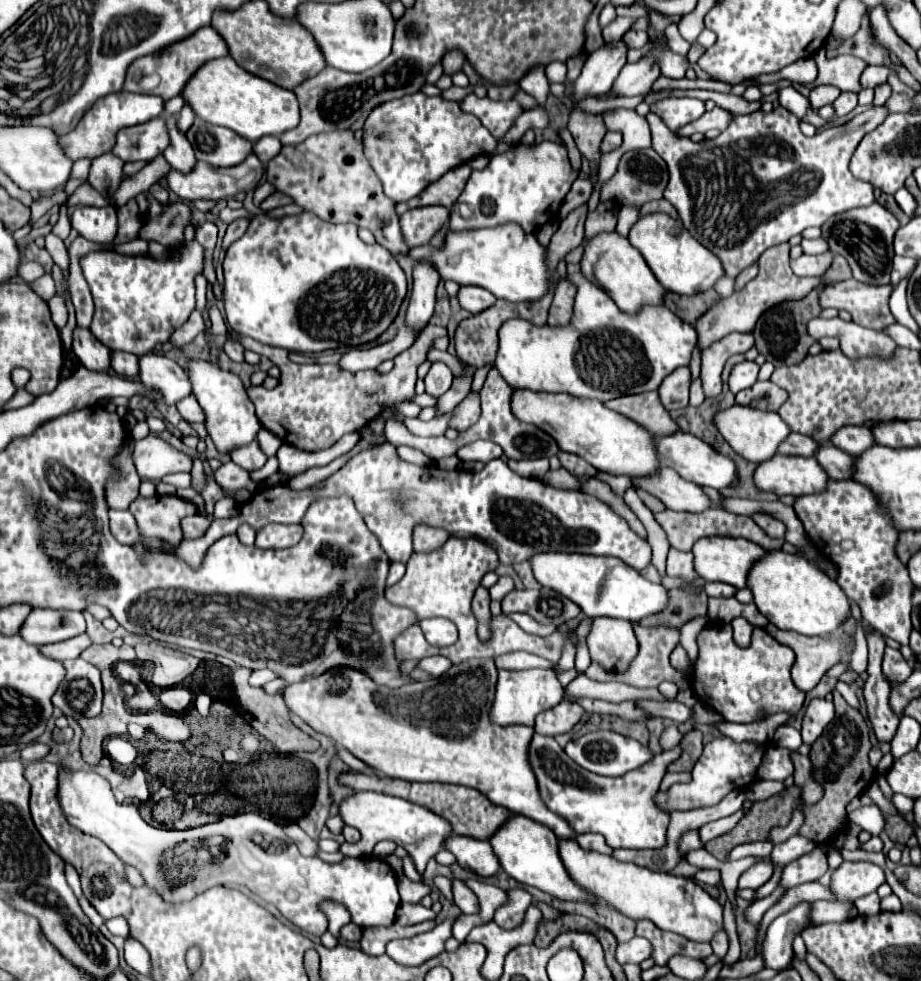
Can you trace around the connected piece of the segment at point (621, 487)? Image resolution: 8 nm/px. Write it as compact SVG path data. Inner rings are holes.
M598 473L598 479L600 481L606 481L612 487L612 491L616 495L620 495L620 497L624 497L626 489L632 487L632 481L628 477L612 477L612 475L606 475L606 473Z

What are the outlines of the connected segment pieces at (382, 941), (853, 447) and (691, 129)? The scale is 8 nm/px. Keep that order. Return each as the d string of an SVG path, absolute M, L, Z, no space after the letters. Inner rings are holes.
M428 921L428 923L410 925L410 927L402 927L400 923L392 923L388 927L368 927L362 933L360 945L362 945L362 951L368 953L368 955L384 955L384 949L386 949L388 941L426 933L426 931L434 929L434 925L436 925L434 921Z
M860 425L860 427L842 427L840 431L836 431L836 435L832 435L830 443L836 445L838 449L850 453L852 457L862 455L872 445L876 445L872 429L864 427L864 425Z
M714 107L712 111L706 111L700 119L696 119L696 121L680 127L680 131L674 131L674 133L676 133L676 137L690 137L692 133L698 133L698 131L706 133L708 129L720 129L720 131L724 131L728 127L730 119L732 119L732 113L728 113L728 111L720 109L720 107Z

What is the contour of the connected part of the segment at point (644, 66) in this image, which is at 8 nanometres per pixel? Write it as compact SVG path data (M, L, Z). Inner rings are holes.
M646 55L634 65L624 65L620 75L612 85L612 93L616 97L636 97L650 91L654 79L660 77L658 63L654 55Z

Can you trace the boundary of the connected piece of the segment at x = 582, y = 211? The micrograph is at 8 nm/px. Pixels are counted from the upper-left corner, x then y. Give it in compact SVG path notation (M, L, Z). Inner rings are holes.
M586 203L570 211L570 215L560 223L558 231L554 233L550 245L548 245L548 265L554 269L558 261L578 247L584 241L584 221L586 221Z

